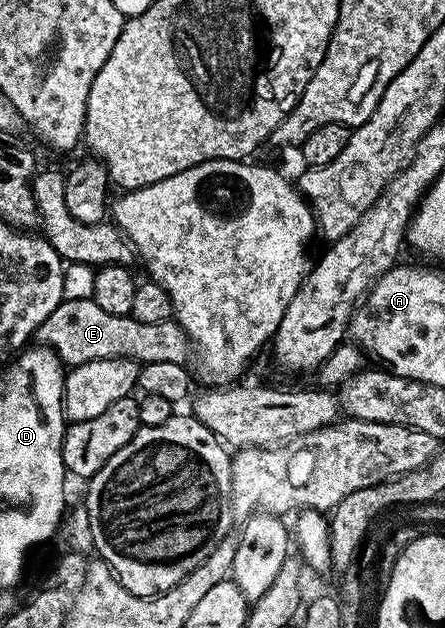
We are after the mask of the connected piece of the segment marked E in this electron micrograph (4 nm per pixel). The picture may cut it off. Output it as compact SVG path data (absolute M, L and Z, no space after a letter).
M64 299L63 303L57 306L57 310L53 310L53 314L49 314L49 318L45 318L45 322L38 330L37 340L42 347L52 348L67 366L93 362L101 358L121 358L122 356L143 364L177 362L186 365L188 363L187 355L192 355L193 352L193 345L187 338L187 332L178 320L172 318L165 322L137 322L131 315L109 314L106 310L101 310L101 306L97 306L97 302L93 299Z

